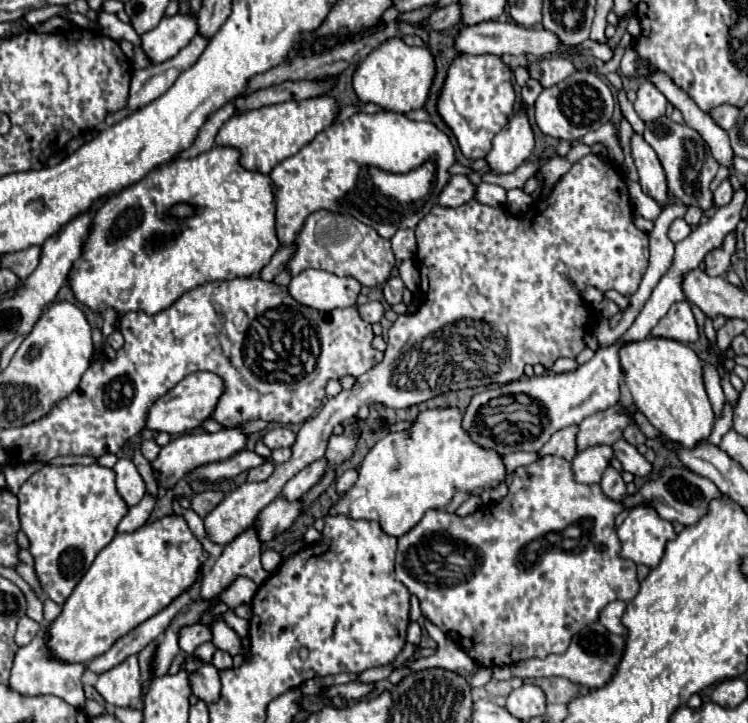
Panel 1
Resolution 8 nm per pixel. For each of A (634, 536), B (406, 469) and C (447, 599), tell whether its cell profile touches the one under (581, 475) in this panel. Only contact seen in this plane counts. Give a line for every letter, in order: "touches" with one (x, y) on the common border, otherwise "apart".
A: apart
B: apart
C: touches (579, 481)

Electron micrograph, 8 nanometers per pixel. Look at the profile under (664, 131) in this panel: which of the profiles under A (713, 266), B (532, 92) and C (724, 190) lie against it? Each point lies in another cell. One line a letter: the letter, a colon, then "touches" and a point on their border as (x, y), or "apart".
A: apart
B: apart
C: touches (713, 198)

